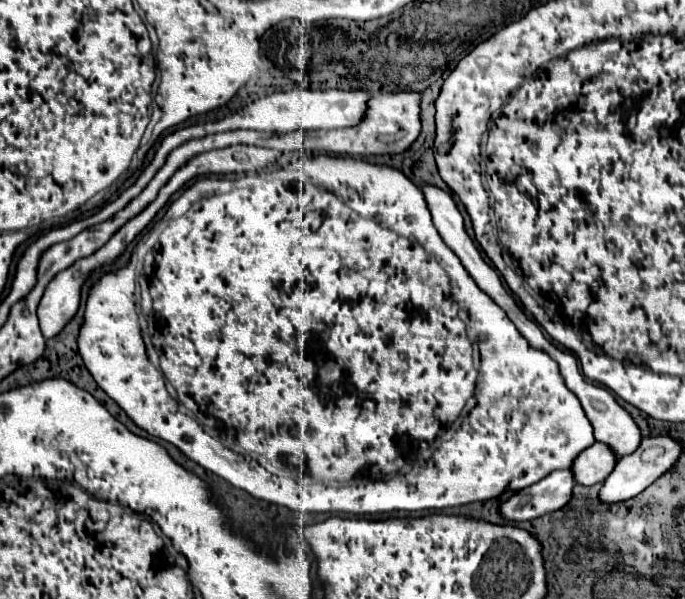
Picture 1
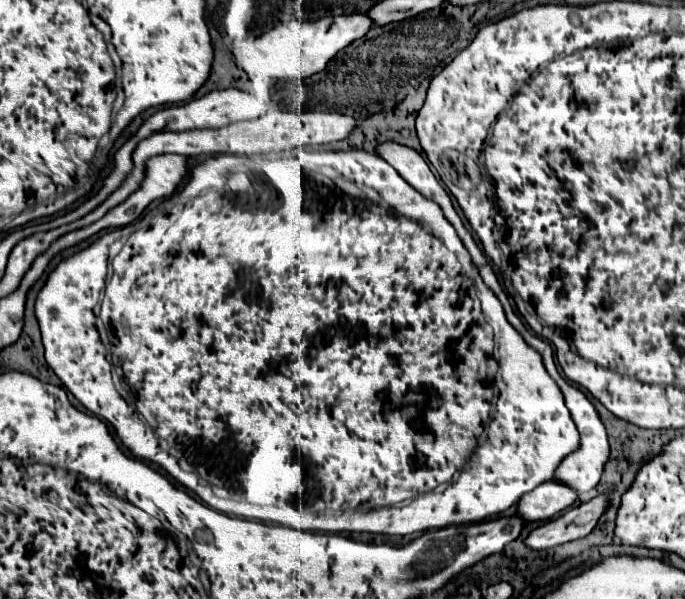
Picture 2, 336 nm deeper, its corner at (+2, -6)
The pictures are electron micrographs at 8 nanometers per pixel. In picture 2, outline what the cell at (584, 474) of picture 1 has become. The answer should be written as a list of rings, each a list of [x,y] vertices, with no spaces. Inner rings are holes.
[[[556,481],[542,483],[536,487],[536,491],[530,491],[520,499],[516,515],[520,515],[526,523],[536,523],[536,521],[548,521],[554,515],[566,511],[568,507],[574,505],[576,493]]]

